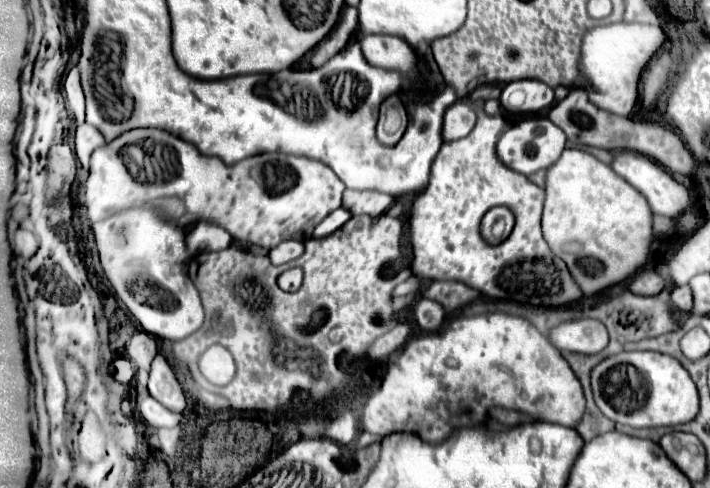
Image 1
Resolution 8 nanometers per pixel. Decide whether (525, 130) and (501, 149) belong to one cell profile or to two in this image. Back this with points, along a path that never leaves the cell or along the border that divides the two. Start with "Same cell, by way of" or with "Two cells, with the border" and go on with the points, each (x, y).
Same cell, by way of (508, 140)

